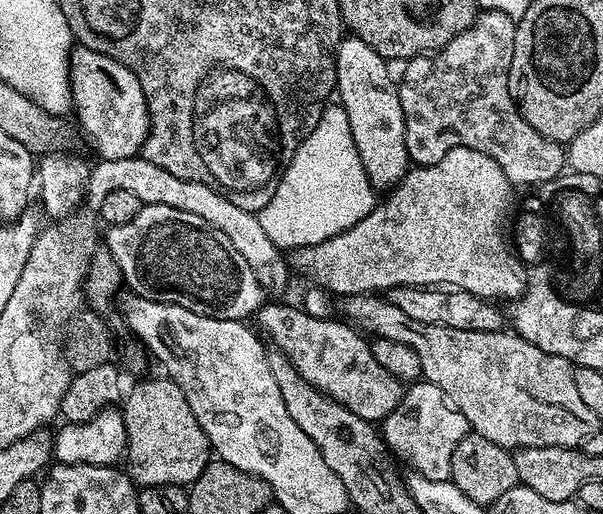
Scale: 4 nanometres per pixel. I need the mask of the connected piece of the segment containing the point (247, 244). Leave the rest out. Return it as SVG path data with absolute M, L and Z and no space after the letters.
M131 155L118 161L100 159L97 164L97 167L95 164L88 173L87 206L90 205L92 209L99 209L106 197L106 193L114 193L117 189L126 189L126 193L134 193L134 197L138 197L144 203L157 203L158 205L170 205L174 209L186 209L186 213L194 213L197 217L202 217L202 221L210 221L210 225L222 229L222 233L226 233L226 237L230 237L230 242L234 244L234 249L238 249L238 253L242 253L242 257L246 257L246 261L250 261L250 269L254 269L254 277L258 277L261 288L267 294L268 291L272 294L269 296L283 296L280 294L288 287L290 263L287 258L268 259L270 242L265 229L262 229L260 224L259 214L247 211L246 209L238 209L238 205L234 205L234 201L230 201L221 191L210 189L198 181L186 181L182 177L174 177L174 173L166 173L166 169L161 169L159 165L153 165L151 161L146 161L143 157Z

